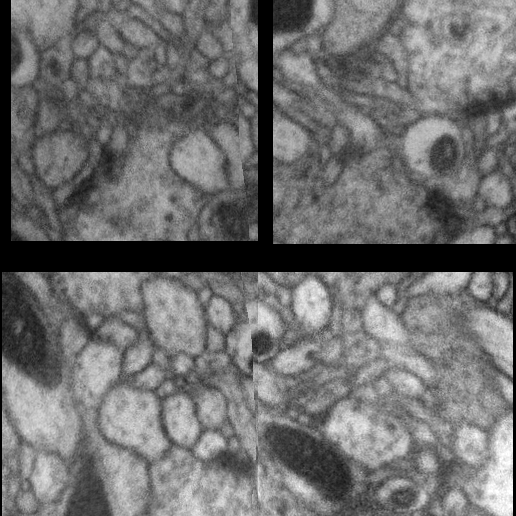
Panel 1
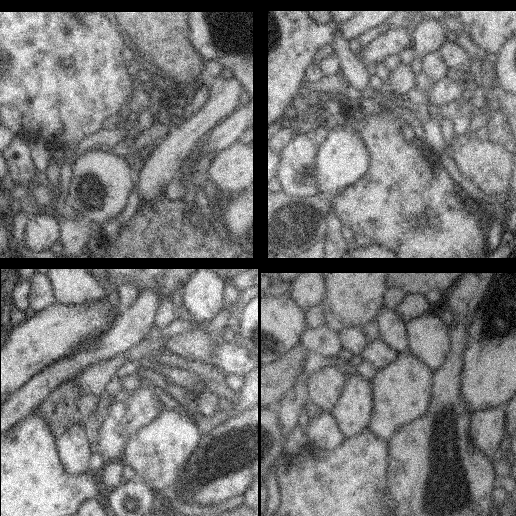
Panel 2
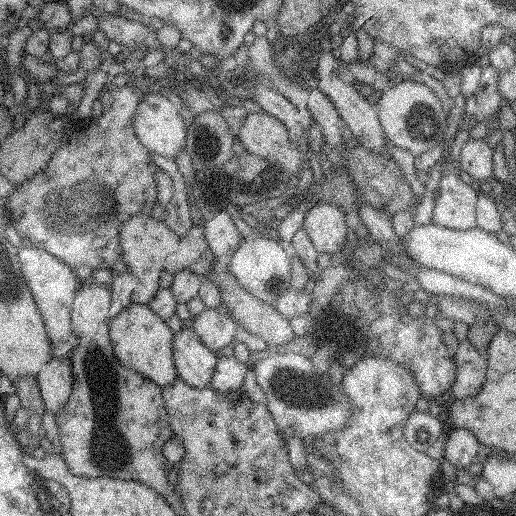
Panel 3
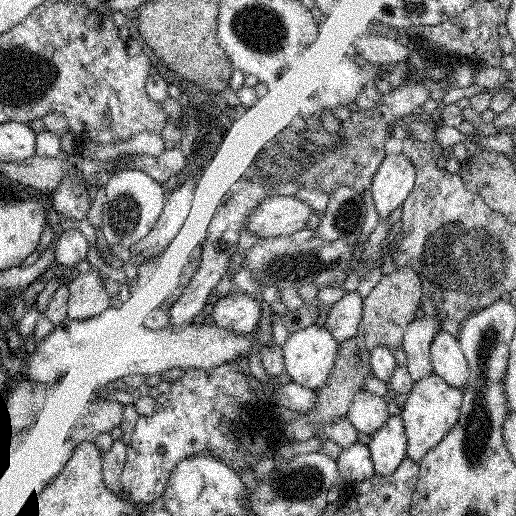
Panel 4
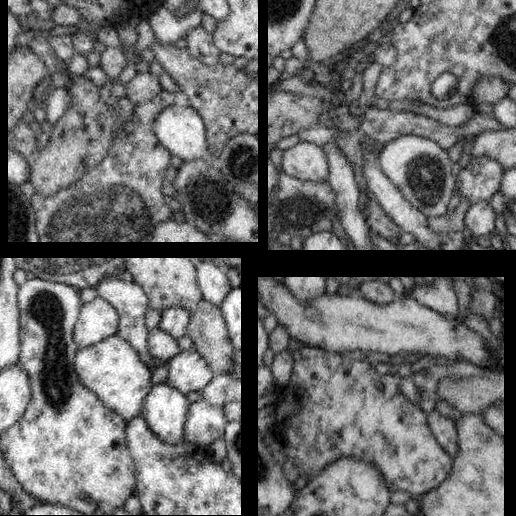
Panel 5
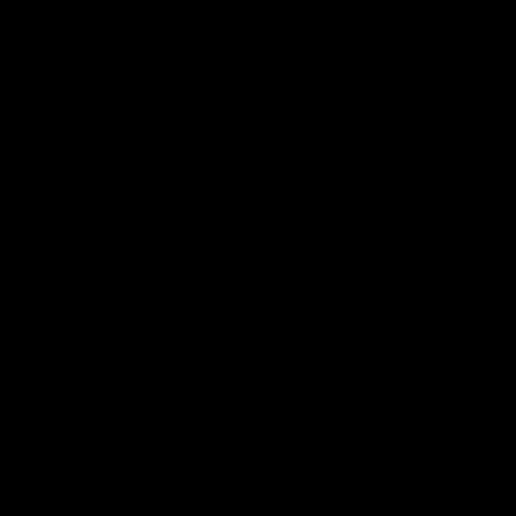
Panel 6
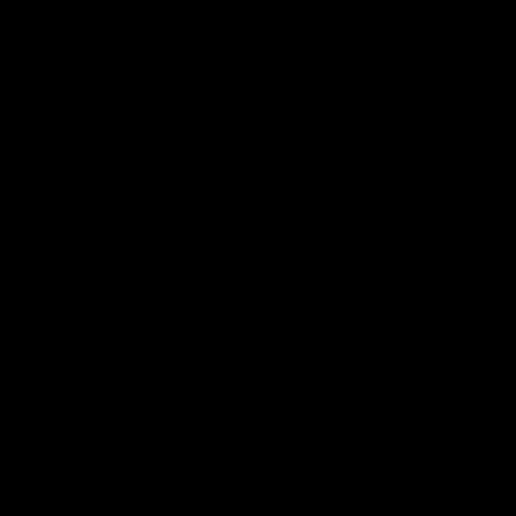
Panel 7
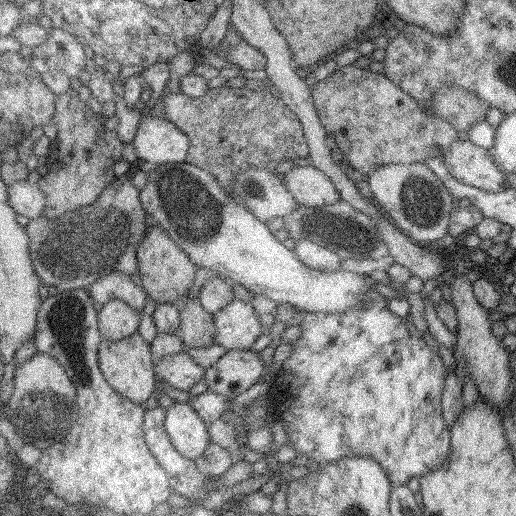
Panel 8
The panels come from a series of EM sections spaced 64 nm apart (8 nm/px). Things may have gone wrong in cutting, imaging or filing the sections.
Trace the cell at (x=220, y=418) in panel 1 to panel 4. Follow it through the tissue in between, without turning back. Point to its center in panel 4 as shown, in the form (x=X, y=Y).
(x=367, y=412)

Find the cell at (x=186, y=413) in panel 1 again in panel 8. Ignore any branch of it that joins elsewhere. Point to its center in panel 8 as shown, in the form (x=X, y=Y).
(x=184, y=426)

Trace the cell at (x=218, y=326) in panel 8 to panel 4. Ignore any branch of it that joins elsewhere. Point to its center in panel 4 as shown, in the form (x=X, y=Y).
(x=309, y=356)

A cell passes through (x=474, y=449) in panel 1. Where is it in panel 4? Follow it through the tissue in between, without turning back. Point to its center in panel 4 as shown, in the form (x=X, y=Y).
(x=113, y=462)

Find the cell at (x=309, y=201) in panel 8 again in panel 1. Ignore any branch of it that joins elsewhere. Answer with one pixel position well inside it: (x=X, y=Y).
(x=279, y=138)

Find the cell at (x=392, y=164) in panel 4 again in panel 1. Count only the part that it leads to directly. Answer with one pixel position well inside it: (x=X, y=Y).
(x=198, y=160)

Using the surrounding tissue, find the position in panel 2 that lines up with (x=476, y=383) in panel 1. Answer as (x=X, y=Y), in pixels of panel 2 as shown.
(x=54, y=391)

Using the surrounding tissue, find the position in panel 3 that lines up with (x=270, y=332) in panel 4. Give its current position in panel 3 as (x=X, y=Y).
(x=294, y=243)

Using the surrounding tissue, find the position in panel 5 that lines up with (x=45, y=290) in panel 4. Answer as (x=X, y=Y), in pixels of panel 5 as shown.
(x=478, y=283)

